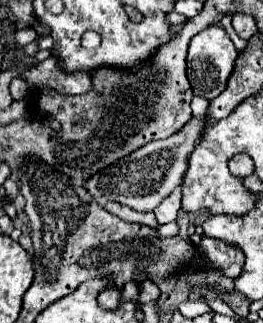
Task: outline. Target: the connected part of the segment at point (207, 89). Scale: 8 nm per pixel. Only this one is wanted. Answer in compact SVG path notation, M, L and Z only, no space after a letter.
M209 26L199 34L195 34L189 42L189 54L187 54L187 76L193 92L207 100L217 98L223 92L223 86L227 86L227 78L233 70L235 58L237 50L221 26Z

